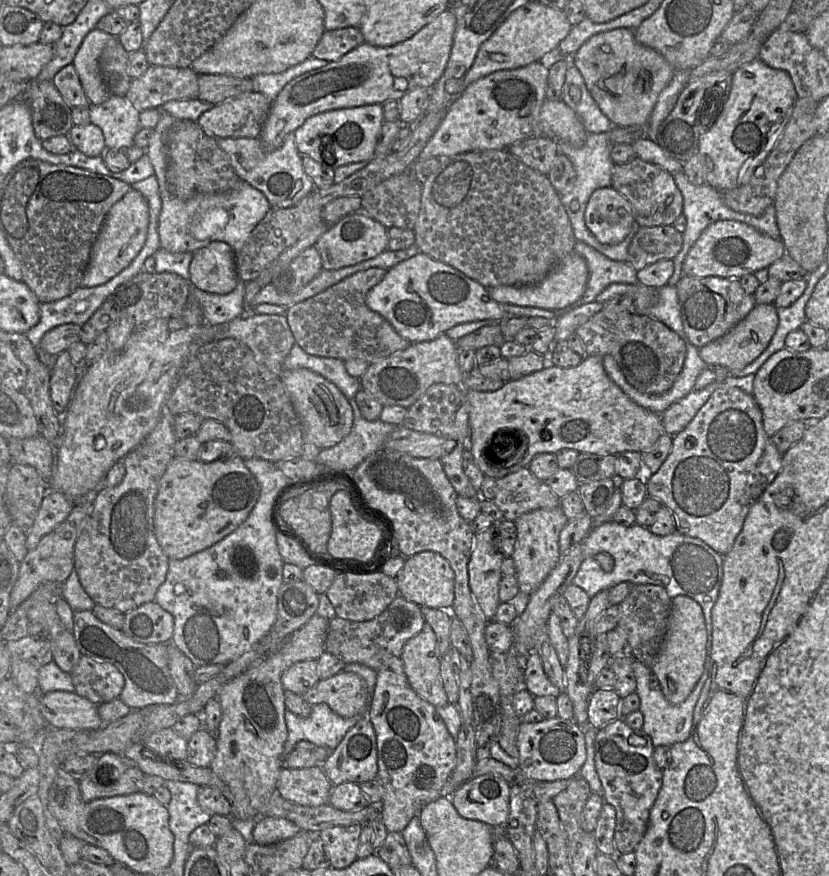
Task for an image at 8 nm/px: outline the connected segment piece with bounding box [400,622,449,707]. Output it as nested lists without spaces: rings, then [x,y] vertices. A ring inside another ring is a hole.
[[[425,622],[423,629],[405,643],[400,657],[410,686],[421,698],[434,707],[449,703],[440,675],[441,657],[436,654],[436,635],[429,624]]]

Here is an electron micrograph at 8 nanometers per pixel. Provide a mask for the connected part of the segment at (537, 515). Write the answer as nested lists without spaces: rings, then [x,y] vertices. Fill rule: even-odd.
[[[560,506],[551,510],[534,510],[515,520],[517,540],[511,557],[515,563],[515,576],[520,589],[520,596],[523,599],[527,599],[540,587],[561,559],[562,555],[559,551],[560,533],[568,520]]]

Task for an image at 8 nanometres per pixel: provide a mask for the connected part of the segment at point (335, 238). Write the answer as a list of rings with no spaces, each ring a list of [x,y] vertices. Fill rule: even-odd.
[[[355,212],[329,225],[315,248],[320,254],[322,269],[338,270],[376,257],[388,248],[388,229],[363,212]]]

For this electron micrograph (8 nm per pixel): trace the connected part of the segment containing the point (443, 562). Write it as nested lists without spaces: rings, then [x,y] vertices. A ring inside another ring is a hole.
[[[423,551],[407,557],[396,576],[398,594],[419,606],[450,610],[454,602],[454,572],[449,562],[439,553]]]

